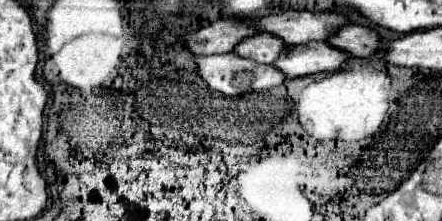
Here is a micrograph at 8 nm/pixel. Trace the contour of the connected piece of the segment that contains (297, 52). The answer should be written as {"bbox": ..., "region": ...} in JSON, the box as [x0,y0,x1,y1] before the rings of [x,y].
{"bbox":[273,42,349,78],"region":[[[307,42],[297,46],[285,46],[273,66],[279,68],[285,78],[299,78],[315,72],[339,70],[347,58],[349,54],[335,50],[333,46],[325,46],[325,42]]]}

